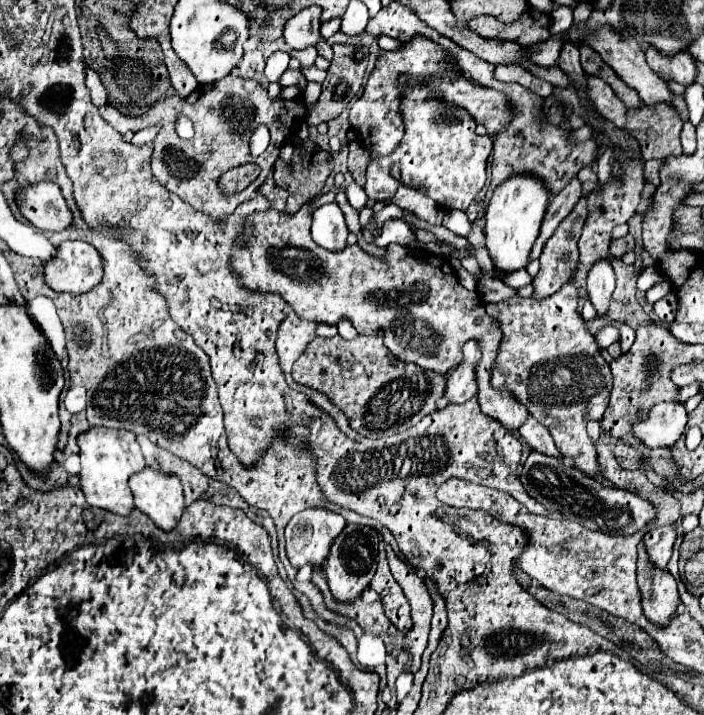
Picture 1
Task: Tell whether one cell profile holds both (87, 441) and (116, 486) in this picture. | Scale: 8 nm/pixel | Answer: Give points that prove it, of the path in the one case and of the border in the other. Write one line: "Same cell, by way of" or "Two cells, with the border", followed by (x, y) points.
Same cell, by way of (99, 468)

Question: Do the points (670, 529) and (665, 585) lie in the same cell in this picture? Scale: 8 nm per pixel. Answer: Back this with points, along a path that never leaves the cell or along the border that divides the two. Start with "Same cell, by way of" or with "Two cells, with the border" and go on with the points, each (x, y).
Two cells, with the border (643, 540), (645, 541), (645, 550), (648, 550), (649, 560), (653, 563), (653, 566), (659, 567), (661, 570), (666, 569)

